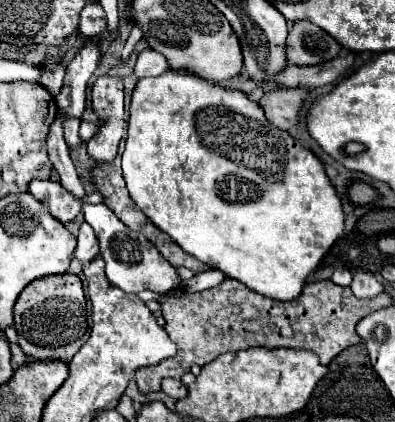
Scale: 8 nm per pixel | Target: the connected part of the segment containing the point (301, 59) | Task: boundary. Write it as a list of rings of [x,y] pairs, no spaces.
[[[310,21],[290,23],[290,33],[286,41],[288,63],[294,65],[318,65],[330,61],[338,55],[340,45],[320,27]]]

